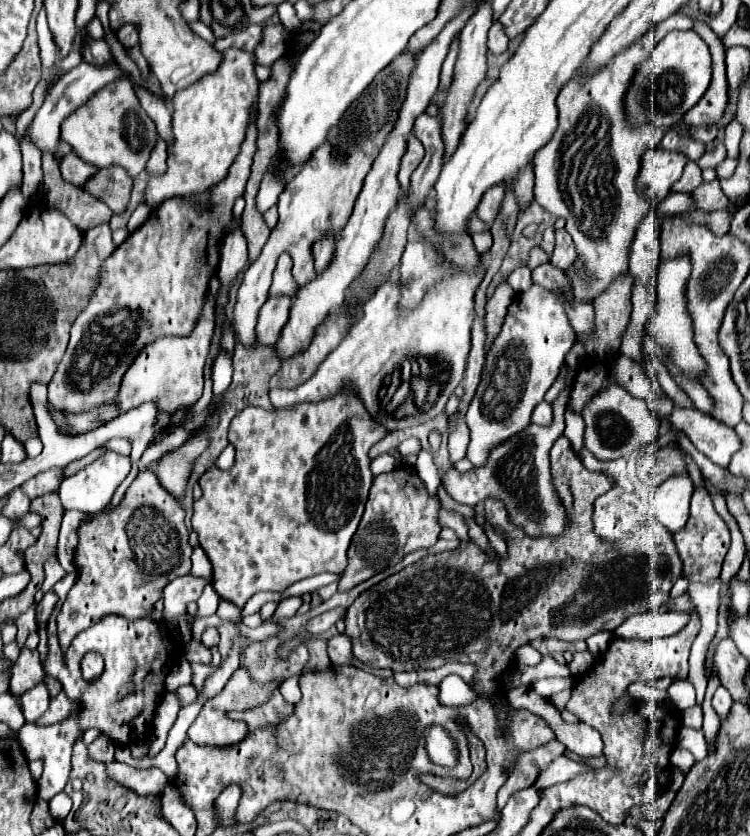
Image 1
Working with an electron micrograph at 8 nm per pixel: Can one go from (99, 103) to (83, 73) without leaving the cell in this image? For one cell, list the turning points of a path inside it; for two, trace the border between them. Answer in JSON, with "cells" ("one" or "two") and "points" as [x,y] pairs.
{"cells":"two","points":[[60,138],[61,125],[72,112],[75,112],[79,107],[87,103],[99,89],[123,77]]}

